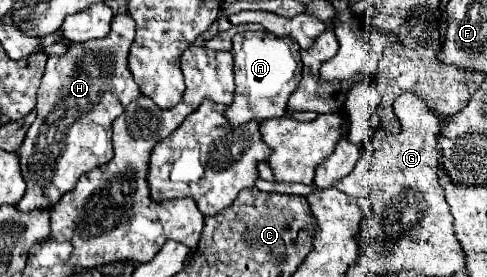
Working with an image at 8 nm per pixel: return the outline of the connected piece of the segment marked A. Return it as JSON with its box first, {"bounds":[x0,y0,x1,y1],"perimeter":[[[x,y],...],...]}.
{"bounds":[225,32,301,126],"perimeter":[[[245,32],[233,38],[235,58],[235,96],[225,110],[229,126],[241,126],[251,120],[263,122],[269,118],[281,118],[285,104],[301,80],[299,44],[293,38],[279,38],[271,32]]]}

